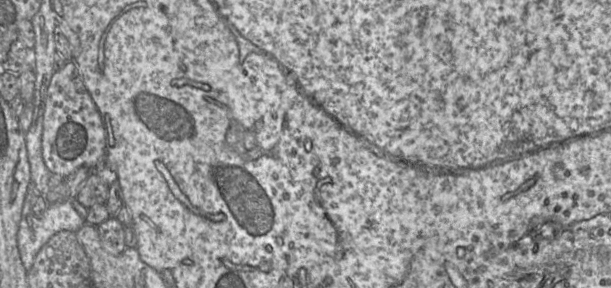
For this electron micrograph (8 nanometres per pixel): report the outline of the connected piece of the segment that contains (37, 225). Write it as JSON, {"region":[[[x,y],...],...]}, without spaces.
{"region":[[[29,183],[27,194],[24,200],[21,220],[17,234],[17,244],[21,261],[27,271],[32,267],[35,257],[40,249],[48,242],[48,240],[61,231],[78,231],[85,223],[83,218],[73,207],[71,200],[64,199],[59,202],[49,204],[48,208],[42,216],[35,216],[30,208],[29,195],[42,196],[36,188]]]}

